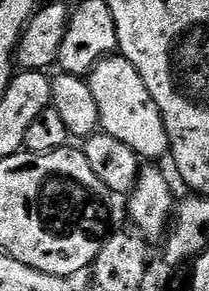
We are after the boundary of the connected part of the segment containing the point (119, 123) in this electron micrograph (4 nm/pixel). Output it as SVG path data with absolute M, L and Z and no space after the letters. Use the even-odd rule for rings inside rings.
M111 56L100 60L89 74L88 81L96 108L100 108L101 133L116 136L116 140L128 144L128 148L132 148L132 152L136 152L143 160L165 159L169 155L170 141L160 108L156 108L156 100L152 100L148 88L144 88L144 80L140 80L140 72L132 68L128 59Z

